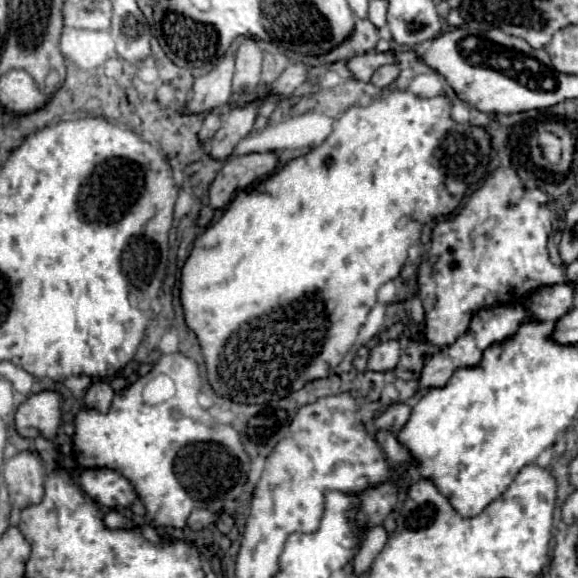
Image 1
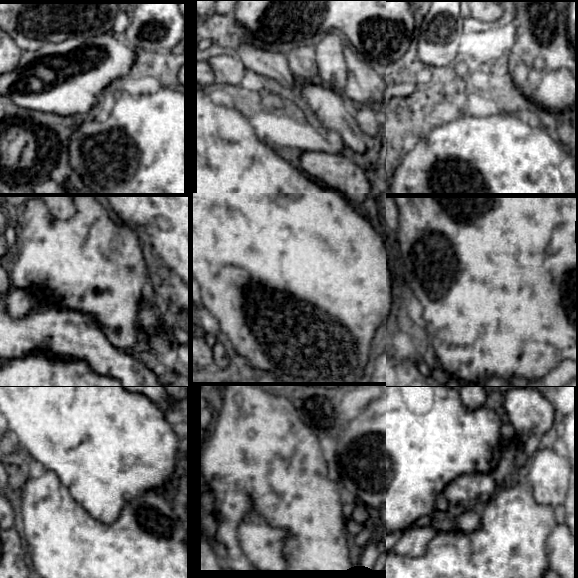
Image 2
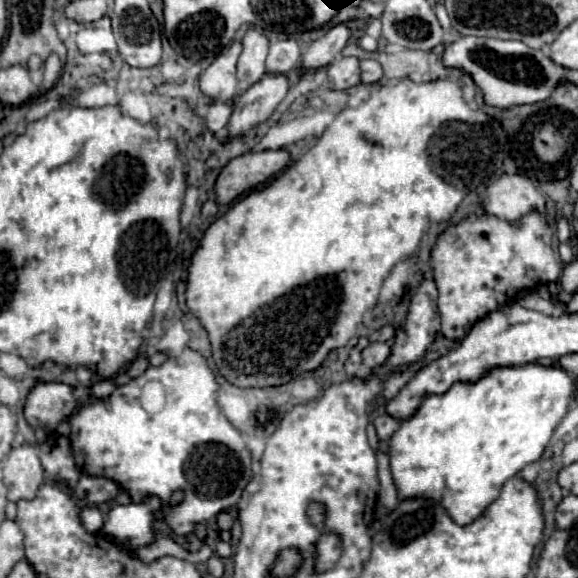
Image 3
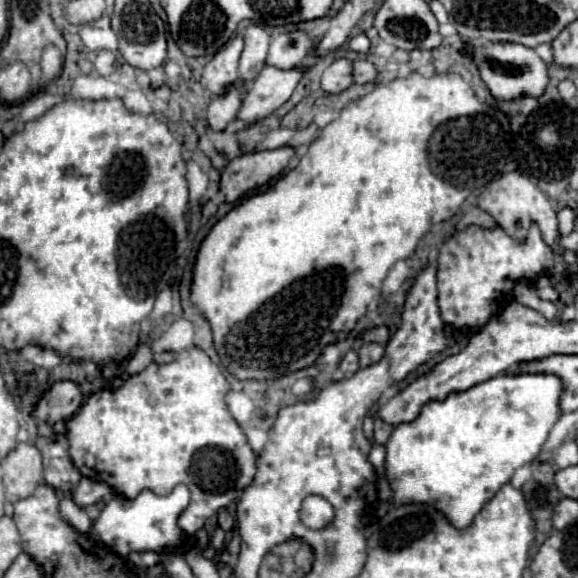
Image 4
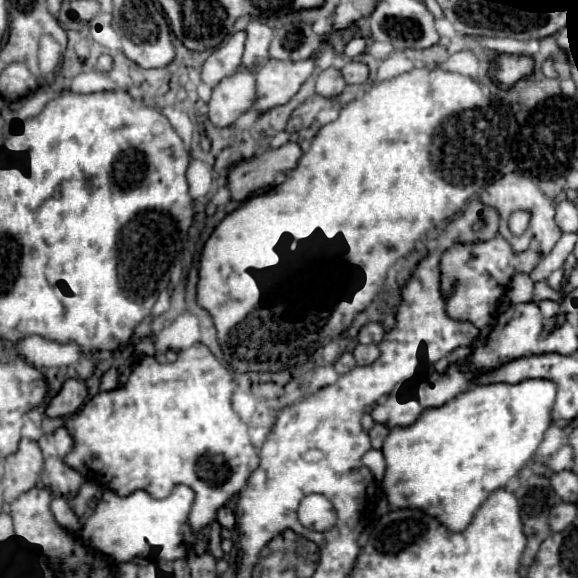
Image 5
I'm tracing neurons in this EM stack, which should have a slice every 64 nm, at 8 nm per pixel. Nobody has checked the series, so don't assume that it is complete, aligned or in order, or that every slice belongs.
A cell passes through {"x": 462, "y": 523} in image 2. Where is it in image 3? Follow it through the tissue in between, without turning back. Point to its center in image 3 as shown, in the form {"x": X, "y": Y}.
{"x": 92, "y": 519}

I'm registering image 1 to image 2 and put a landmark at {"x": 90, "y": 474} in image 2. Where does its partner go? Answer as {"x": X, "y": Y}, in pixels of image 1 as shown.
{"x": 481, "y": 473}

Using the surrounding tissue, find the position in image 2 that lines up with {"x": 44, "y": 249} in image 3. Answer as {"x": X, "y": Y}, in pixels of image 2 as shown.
{"x": 530, "y": 254}

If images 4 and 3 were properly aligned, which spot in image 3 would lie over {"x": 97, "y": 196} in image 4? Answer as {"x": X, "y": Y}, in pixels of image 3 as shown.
{"x": 97, "y": 196}

